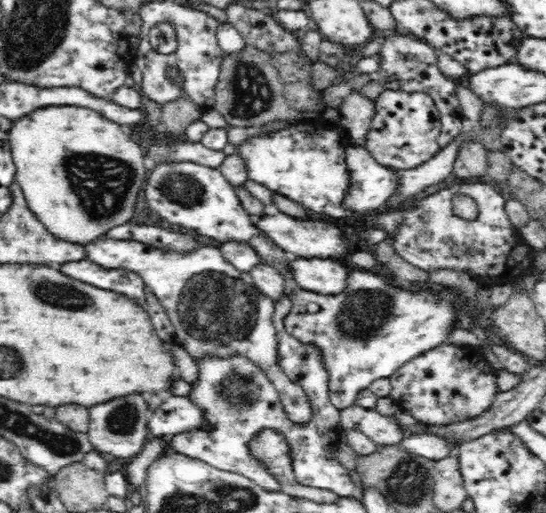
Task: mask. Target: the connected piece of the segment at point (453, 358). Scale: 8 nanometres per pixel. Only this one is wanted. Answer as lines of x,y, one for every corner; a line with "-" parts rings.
449,344
421,354
397,369
389,377
392,386
389,396
417,421
444,426
478,418
490,410
501,391
498,379
499,373
487,363
478,347

